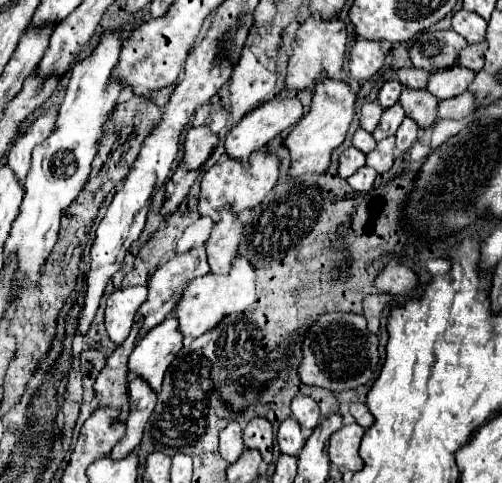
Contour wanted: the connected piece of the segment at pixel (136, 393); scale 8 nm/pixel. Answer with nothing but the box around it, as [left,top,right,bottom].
[110,376,158,460]

